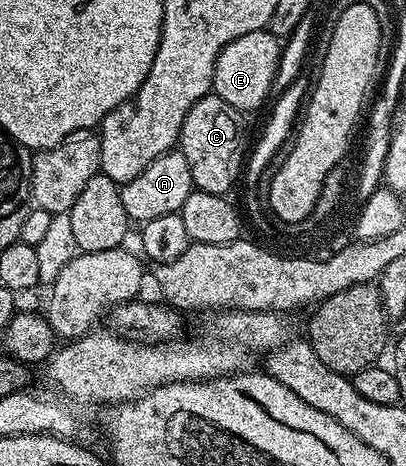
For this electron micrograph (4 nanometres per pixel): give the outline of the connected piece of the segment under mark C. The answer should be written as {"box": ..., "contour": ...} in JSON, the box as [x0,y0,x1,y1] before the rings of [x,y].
{"box":[177,95,248,194],"contour":[[[207,95],[201,97],[184,115],[182,130],[178,136],[177,148],[181,149],[188,168],[192,171],[194,187],[200,193],[229,194],[229,189],[243,176],[244,162],[248,157],[246,147],[247,118],[232,103]]]}

